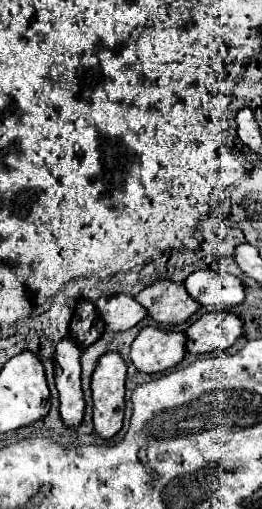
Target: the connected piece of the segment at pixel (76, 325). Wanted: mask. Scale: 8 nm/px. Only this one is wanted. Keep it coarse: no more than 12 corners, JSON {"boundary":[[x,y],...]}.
{"boundary":[[82,299],[70,335],[84,349],[98,341],[104,321],[94,303]]}

